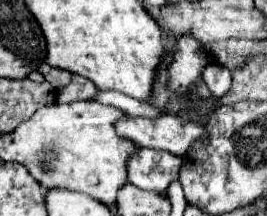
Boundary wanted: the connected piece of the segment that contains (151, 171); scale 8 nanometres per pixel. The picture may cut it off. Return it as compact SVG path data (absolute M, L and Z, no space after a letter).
M137 148L127 158L127 178L141 190L167 190L171 180L177 180L181 166L179 156L167 152L155 152L151 148Z

